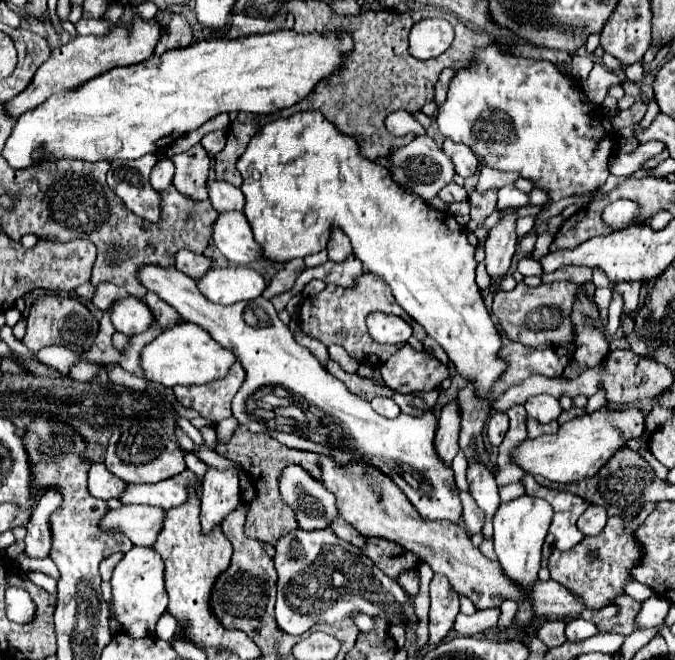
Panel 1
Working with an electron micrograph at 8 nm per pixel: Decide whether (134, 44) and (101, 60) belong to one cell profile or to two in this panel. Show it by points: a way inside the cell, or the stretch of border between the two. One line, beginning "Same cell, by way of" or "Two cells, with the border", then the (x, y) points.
Same cell, by way of (109, 57)

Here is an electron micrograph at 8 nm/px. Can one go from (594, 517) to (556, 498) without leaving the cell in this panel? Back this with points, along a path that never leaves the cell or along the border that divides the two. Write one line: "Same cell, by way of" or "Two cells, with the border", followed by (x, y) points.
Two cells, with the border (585, 536), (578, 528), (577, 521), (590, 504)

